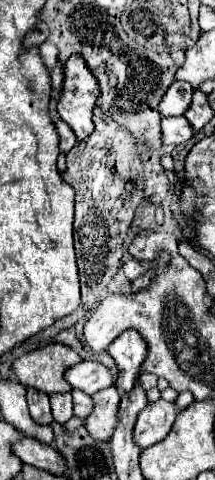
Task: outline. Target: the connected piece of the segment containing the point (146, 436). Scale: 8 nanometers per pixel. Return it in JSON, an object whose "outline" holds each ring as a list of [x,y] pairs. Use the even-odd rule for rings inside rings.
{"outline":[[[163,398],[155,404],[147,404],[139,412],[139,418],[137,418],[137,424],[133,430],[133,442],[139,448],[149,448],[149,446],[161,442],[169,434],[173,422],[175,422],[175,416],[177,416],[175,404],[165,402]]]}

